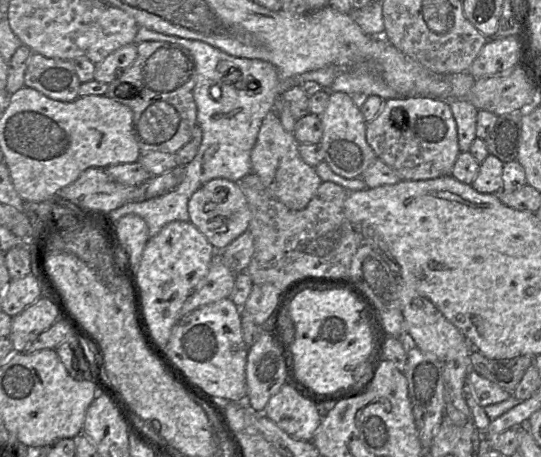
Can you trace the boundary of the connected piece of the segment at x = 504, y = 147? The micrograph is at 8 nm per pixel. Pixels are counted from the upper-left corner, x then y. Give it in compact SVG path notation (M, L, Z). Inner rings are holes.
M514 110L497 117L492 132L484 139L489 154L503 163L517 158L521 136L521 119L525 110Z

